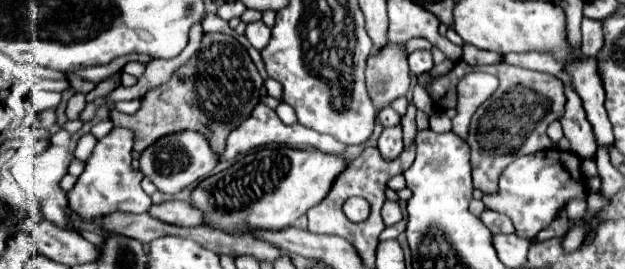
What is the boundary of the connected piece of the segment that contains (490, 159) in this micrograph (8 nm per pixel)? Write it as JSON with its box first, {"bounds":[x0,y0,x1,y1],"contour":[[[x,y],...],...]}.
{"bounds":[438,60,564,194],"contour":[[[458,60],[454,68],[438,80],[438,84],[456,84],[464,74],[482,70],[490,72],[500,80],[500,88],[494,92],[490,100],[486,100],[476,114],[472,116],[468,146],[472,152],[472,180],[474,188],[484,194],[494,194],[498,190],[500,172],[518,156],[532,154],[540,150],[548,150],[552,146],[546,136],[546,128],[550,122],[558,120],[564,114],[564,86],[558,78],[546,72],[532,72],[526,68],[510,66],[506,62],[496,66],[470,66],[464,60]]]}

